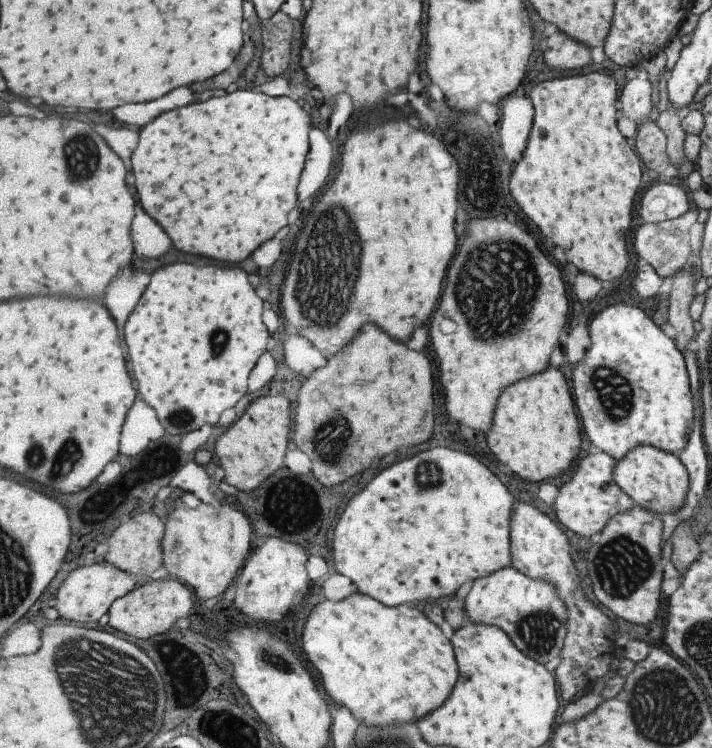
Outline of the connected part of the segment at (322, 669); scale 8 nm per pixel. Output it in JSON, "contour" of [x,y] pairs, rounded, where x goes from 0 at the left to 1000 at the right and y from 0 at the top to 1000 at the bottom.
{"contour":[[[499,793],[487,799],[485,805],[462,805],[462,802],[459,805],[451,805],[442,816],[437,816],[424,842],[424,865],[428,877],[448,896],[448,901],[454,906],[451,914],[459,920],[459,925],[465,928],[465,933],[471,939],[487,944],[504,965],[513,965],[515,971],[521,971],[524,975],[532,972],[535,976],[538,972],[552,969],[586,968],[610,949],[618,948],[624,943],[624,939],[631,936],[631,932],[638,926],[639,916],[646,905],[643,880],[640,878],[635,856],[631,856],[631,852],[625,850],[622,841],[603,828],[598,821],[594,821],[594,817],[588,818],[588,816],[577,811],[579,809],[548,811],[532,805],[528,799],[521,799],[518,795]]]}

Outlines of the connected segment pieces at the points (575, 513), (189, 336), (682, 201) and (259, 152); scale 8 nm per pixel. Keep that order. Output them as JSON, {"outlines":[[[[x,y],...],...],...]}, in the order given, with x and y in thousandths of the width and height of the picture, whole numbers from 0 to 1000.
{"outlines":[[[[844,602],[815,615],[808,634],[799,644],[787,651],[778,678],[784,695],[805,717],[844,714],[855,697],[868,687],[879,686],[893,676],[890,667],[869,650],[864,639],[865,612]]],[[[243,353],[215,366],[209,385],[178,430],[178,463],[184,468],[195,524],[223,553],[226,567],[251,583],[288,567],[308,567],[316,548],[324,549],[347,529],[347,508],[364,479],[378,465],[378,441],[369,430],[372,404],[350,377],[350,366],[333,356]]],[[[916,246],[899,262],[897,291],[904,298],[924,298],[956,290],[968,278],[965,259],[951,246]]],[[[358,119],[336,120],[336,123],[319,126],[313,131],[299,131],[294,136],[279,136],[279,139],[268,139],[268,142],[226,152],[215,166],[209,166],[206,171],[198,174],[198,190],[195,190],[195,198],[187,206],[187,227],[190,227],[190,235],[192,235],[190,249],[195,254],[198,273],[232,305],[232,310],[243,318],[243,324],[251,334],[265,337],[265,340],[291,342],[291,345],[299,345],[299,348],[336,353],[336,350],[347,348],[369,324],[389,316],[389,310],[397,307],[406,299],[406,286],[420,273],[417,246],[423,241],[428,214],[431,214],[431,206],[434,206],[434,174],[437,174],[434,168],[437,168],[437,158],[431,155],[431,150],[414,134],[403,130],[381,131]]]]}

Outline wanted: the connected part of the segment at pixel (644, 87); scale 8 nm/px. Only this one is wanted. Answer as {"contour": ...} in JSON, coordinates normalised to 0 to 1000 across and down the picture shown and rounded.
{"contour":[[[897,100],[876,114],[875,128],[871,131],[875,138],[876,155],[889,160],[895,167],[910,160],[914,147],[914,124],[917,116],[912,108]]]}

